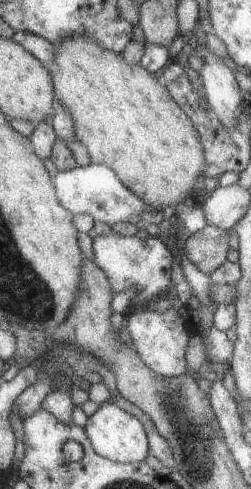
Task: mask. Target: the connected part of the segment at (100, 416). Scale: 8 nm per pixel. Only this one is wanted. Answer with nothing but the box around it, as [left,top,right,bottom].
[83,401,149,462]

